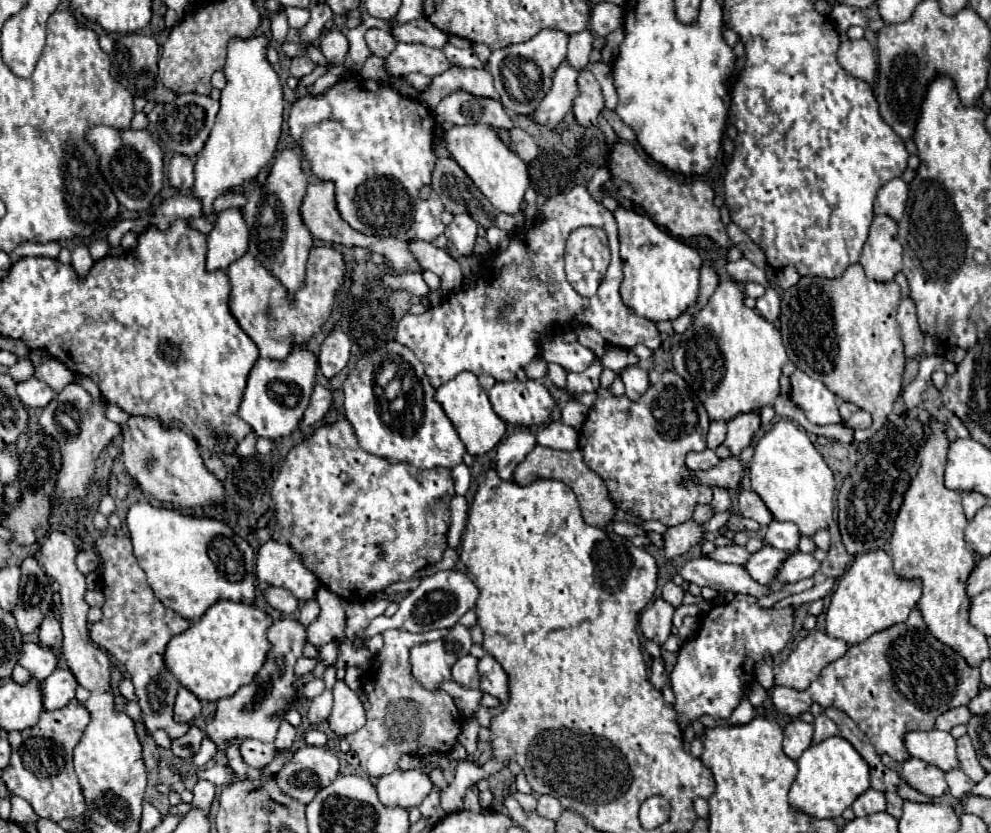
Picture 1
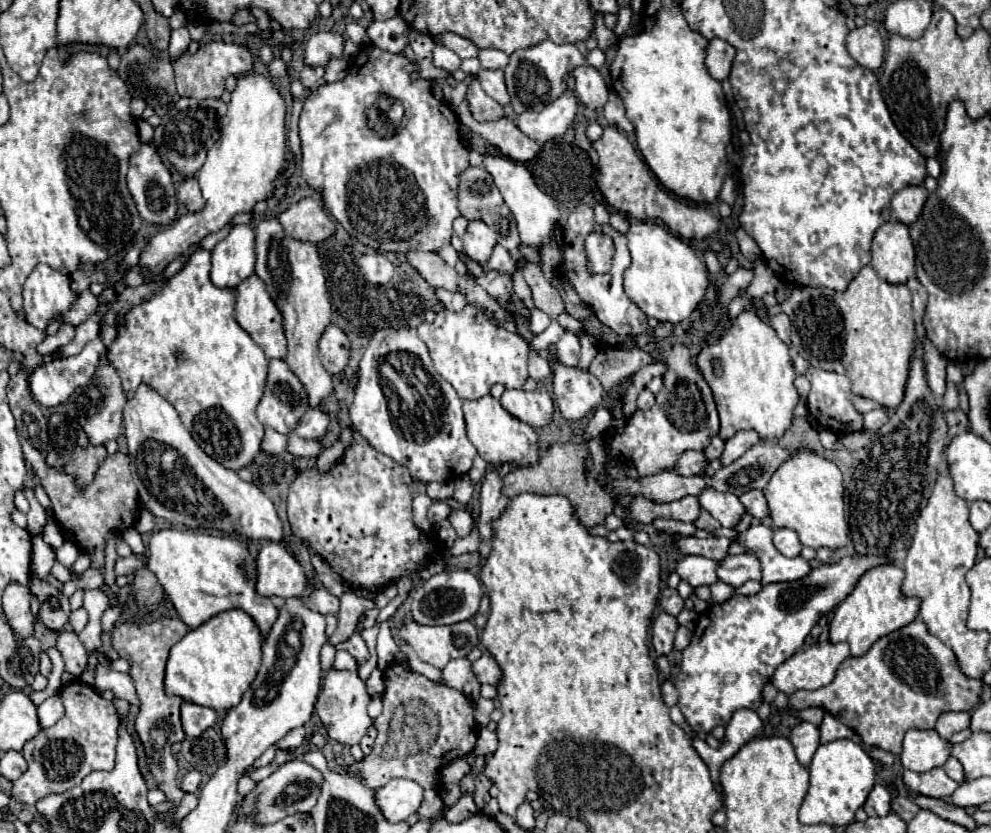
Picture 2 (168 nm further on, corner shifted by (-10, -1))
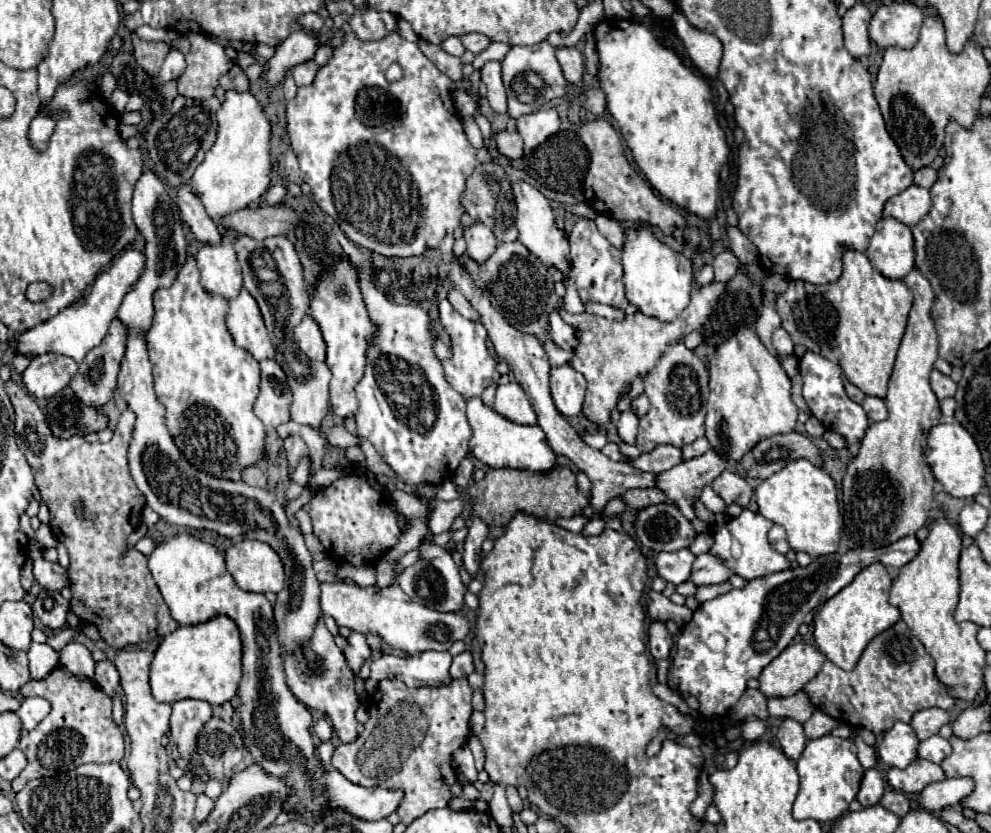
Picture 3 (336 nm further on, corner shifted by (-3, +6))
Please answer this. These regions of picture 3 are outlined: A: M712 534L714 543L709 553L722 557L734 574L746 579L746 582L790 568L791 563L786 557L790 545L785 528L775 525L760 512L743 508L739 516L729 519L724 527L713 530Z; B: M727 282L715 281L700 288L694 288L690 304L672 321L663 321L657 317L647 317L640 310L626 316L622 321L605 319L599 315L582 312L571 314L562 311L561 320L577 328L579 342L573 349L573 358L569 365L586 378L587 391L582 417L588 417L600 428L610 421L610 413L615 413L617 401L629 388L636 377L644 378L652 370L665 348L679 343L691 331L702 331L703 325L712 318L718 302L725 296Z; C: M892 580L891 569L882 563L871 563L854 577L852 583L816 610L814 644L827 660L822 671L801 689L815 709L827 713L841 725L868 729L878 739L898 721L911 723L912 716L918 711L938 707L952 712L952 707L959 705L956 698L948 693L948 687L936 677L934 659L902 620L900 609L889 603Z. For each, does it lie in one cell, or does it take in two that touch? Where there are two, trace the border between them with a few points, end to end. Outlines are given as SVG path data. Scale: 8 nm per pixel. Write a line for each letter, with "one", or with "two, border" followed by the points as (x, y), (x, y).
A: two, border (774, 525), (767, 531), (767, 540), (773, 548), (785, 555)
B: one
C: two, border (901, 618), (876, 634), (867, 643), (853, 667), (845, 670), (831, 660), (827, 660)

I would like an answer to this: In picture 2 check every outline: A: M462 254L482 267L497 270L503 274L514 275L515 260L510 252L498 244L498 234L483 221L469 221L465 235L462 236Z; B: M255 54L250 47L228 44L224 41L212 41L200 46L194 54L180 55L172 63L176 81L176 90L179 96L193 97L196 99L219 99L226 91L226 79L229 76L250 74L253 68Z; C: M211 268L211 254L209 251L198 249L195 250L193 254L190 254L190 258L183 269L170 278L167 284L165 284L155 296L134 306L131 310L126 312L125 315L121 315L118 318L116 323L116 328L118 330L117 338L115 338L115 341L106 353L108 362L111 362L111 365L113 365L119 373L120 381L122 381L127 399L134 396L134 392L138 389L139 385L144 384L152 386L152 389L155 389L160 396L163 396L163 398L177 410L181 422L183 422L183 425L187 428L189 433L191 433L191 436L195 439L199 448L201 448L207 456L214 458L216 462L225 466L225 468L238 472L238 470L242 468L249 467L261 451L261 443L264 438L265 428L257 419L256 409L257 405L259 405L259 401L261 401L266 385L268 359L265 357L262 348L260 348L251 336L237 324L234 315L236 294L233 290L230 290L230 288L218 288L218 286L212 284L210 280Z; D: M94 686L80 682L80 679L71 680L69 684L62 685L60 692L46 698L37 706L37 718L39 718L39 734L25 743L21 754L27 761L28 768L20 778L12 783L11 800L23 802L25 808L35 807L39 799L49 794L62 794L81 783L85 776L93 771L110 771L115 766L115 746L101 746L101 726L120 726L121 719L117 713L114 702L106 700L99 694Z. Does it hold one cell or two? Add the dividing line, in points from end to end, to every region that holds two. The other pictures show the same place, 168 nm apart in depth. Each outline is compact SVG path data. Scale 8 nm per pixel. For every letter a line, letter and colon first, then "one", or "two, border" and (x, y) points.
A: two, border (497, 244), (492, 248), (486, 261), (487, 267)
B: one
C: one
D: two, border (59, 692), (63, 706), (63, 715), (53, 725), (42, 729)

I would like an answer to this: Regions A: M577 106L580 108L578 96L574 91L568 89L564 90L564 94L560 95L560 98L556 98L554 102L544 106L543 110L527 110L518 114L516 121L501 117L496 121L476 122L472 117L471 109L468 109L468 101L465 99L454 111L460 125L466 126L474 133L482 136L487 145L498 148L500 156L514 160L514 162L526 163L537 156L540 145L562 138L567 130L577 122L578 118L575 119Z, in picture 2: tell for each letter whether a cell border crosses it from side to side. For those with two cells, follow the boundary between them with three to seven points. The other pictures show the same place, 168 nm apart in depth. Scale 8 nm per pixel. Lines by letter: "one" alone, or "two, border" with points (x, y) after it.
A: two, border (515, 121), (515, 124), (524, 133), (540, 144)

